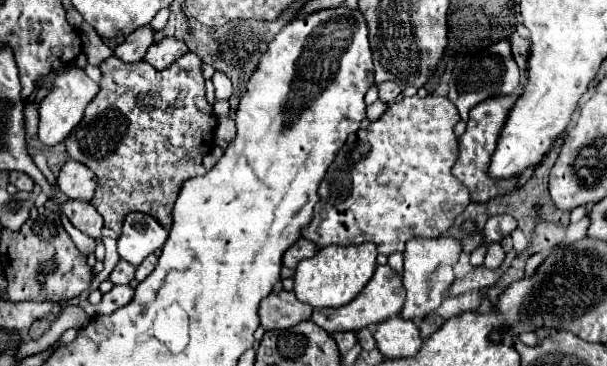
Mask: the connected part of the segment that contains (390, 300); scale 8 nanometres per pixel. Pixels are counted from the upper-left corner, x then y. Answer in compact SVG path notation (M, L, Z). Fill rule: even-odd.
M379 265L375 269L375 275L371 281L365 285L365 289L355 297L349 305L343 305L339 309L313 309L311 319L323 327L327 333L337 333L337 331L359 331L371 323L379 323L383 319L399 315L399 309L403 309L403 281L401 275L391 269L389 265Z

